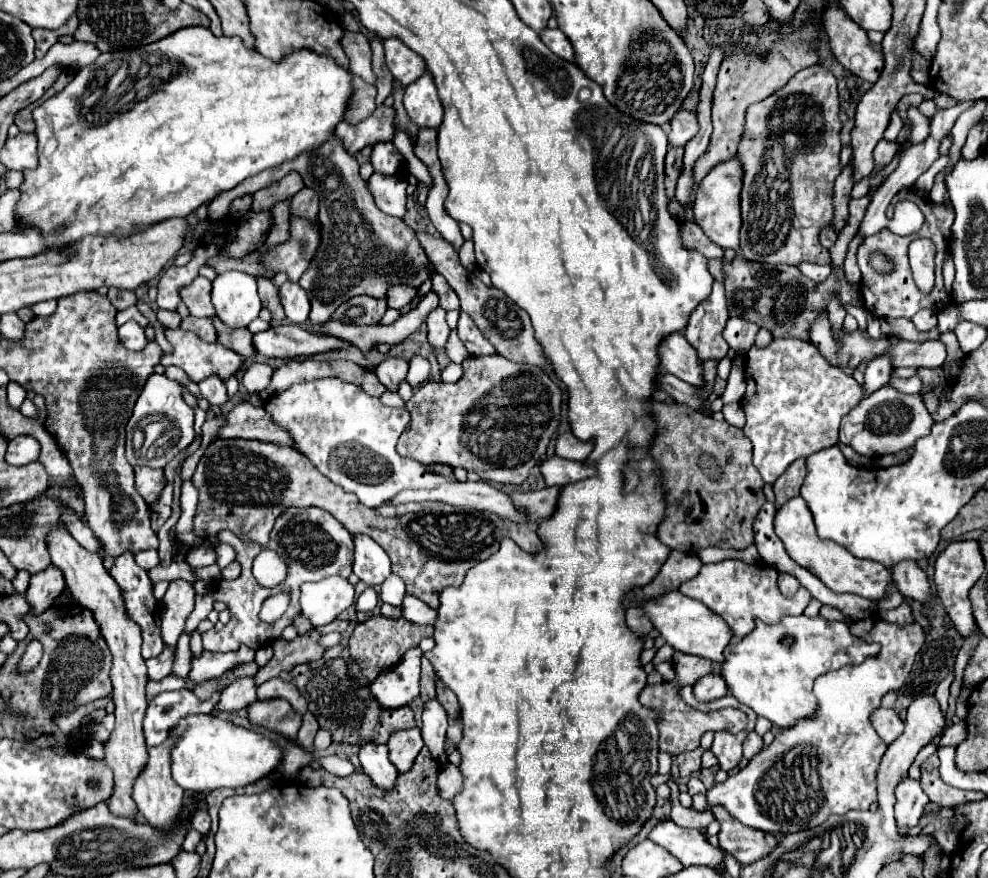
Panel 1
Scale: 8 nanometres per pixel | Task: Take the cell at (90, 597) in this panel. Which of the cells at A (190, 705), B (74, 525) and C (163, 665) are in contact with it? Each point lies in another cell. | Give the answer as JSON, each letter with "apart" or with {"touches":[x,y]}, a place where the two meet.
{"A":{"touches":[142,726]},"B":{"touches":[82,545]},"C":{"touches":[146,668]}}

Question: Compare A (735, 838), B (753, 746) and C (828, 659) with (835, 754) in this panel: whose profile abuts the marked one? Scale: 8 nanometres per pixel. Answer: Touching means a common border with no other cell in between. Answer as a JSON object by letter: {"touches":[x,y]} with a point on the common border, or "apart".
{"A":{"touches":[744,823]},"B":{"touches":[758,753]},"C":{"touches":[837,669]}}

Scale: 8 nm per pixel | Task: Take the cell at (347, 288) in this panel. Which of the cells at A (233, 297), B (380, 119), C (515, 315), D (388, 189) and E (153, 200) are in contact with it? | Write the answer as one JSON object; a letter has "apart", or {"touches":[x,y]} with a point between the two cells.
{"A":"apart","B":{"touches":[342,146]},"C":{"touches":[422,245]},"D":{"touches":[378,206]},"E":{"touches":[272,167]}}

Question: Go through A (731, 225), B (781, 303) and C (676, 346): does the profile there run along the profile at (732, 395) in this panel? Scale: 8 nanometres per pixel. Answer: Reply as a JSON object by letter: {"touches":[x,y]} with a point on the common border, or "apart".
{"A":"apart","B":"apart","C":"apart"}

